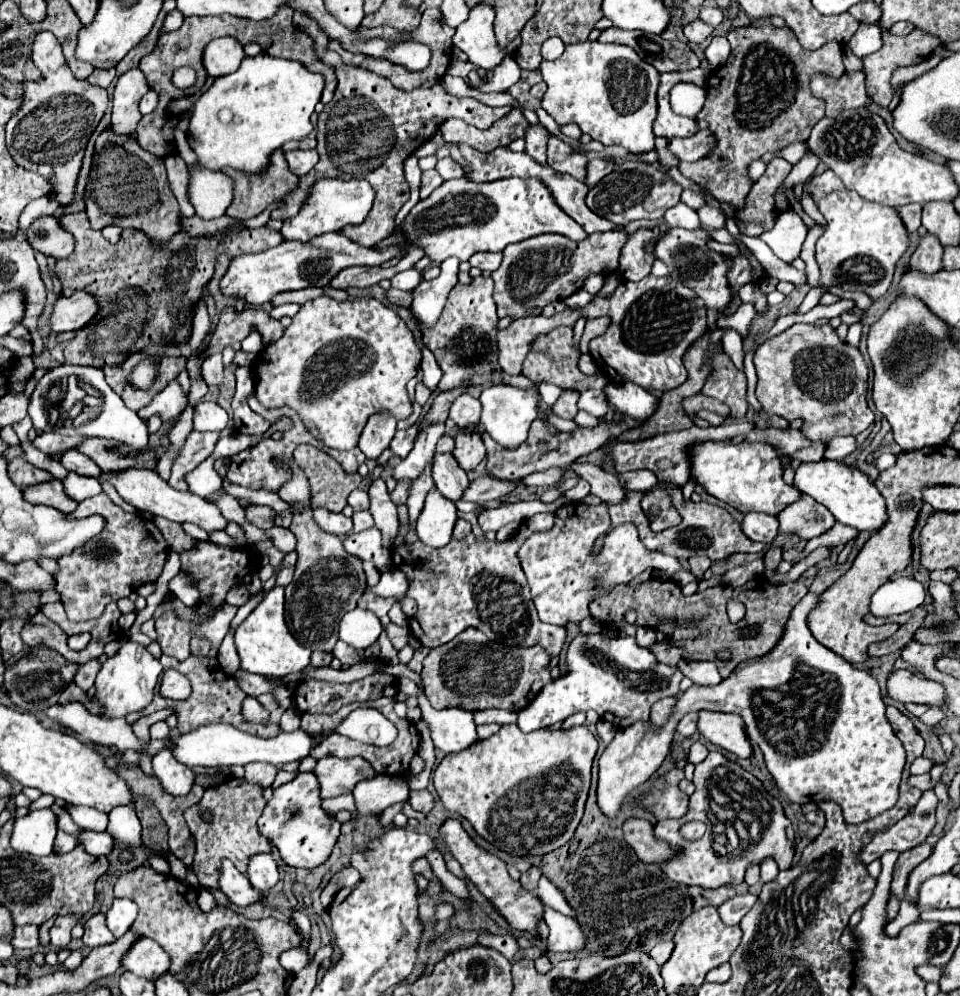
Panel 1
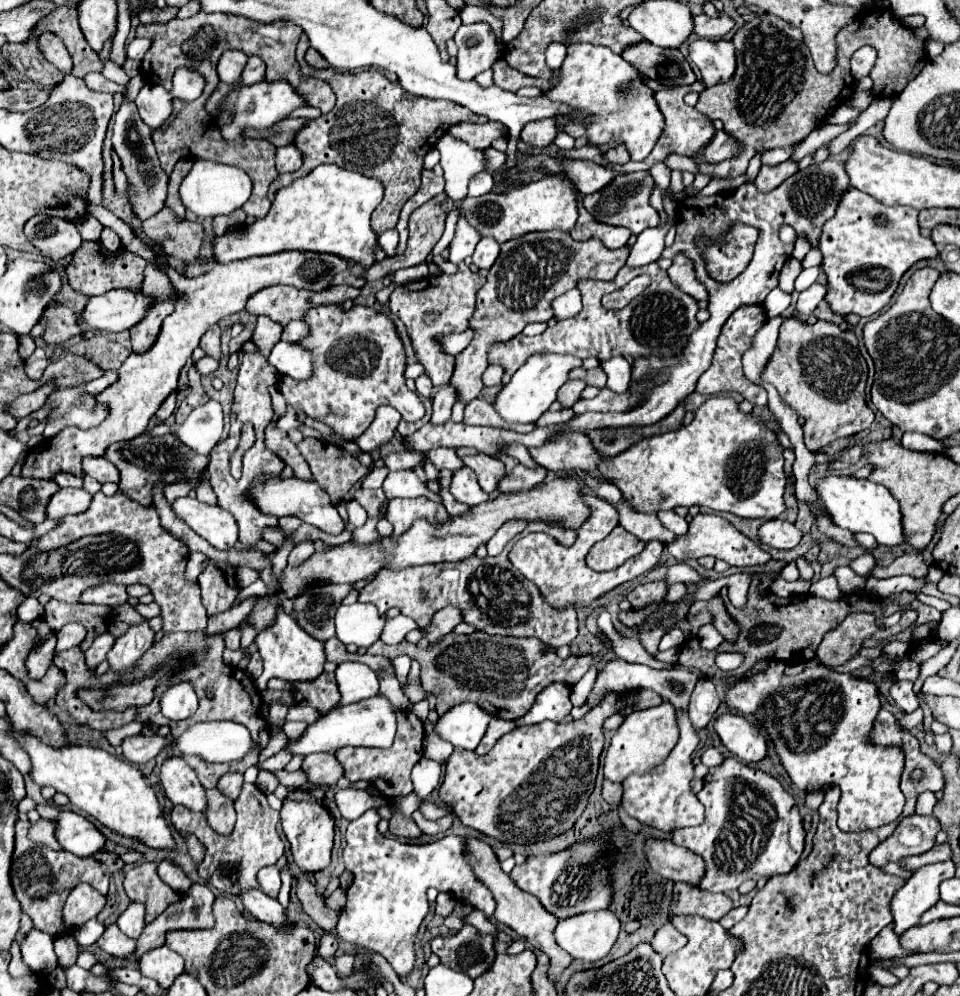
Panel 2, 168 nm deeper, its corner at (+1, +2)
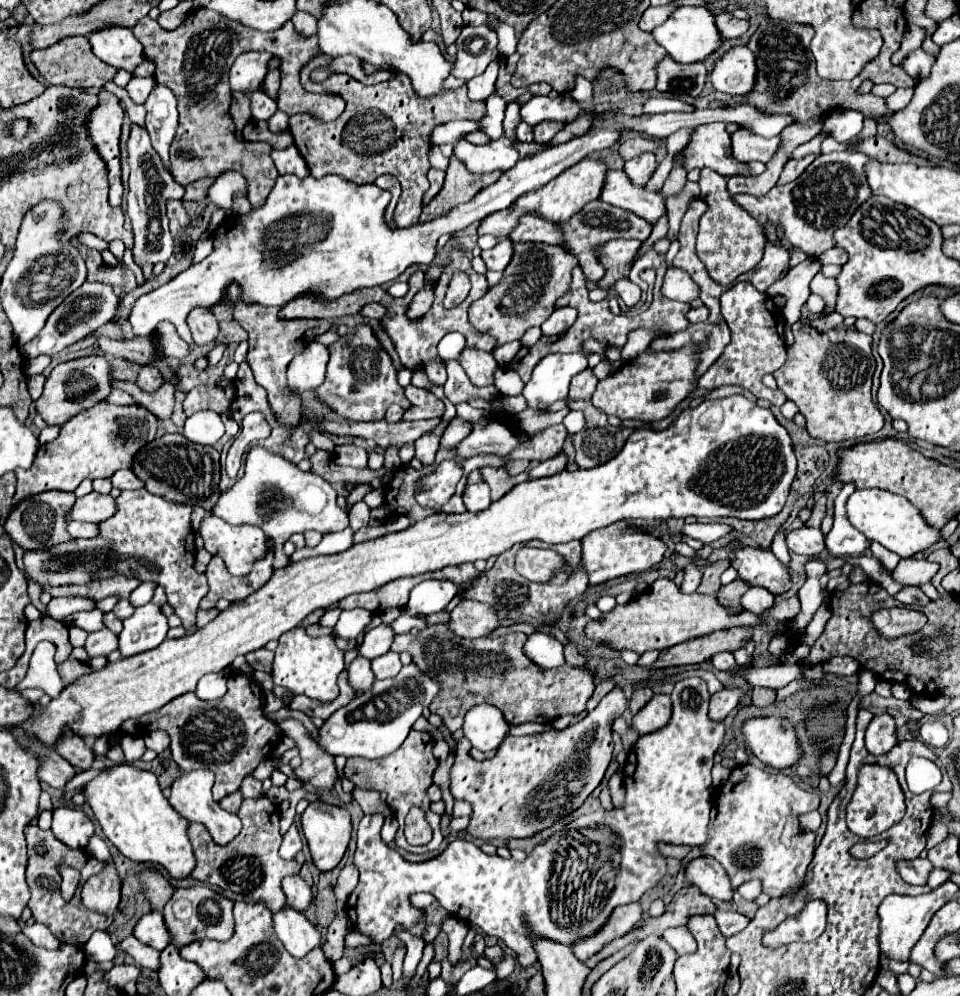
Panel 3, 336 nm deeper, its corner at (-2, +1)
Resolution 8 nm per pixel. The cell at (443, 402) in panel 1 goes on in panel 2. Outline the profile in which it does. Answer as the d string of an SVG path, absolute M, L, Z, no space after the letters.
M560 230L528 232L520 238L504 242L498 260L494 262L494 266L488 272L488 282L482 286L482 290L476 296L476 310L470 318L470 328L474 330L474 338L472 338L470 346L456 356L456 370L454 370L454 376L450 382L456 384L456 390L460 390L460 400L470 402L470 400L478 398L480 390L484 388L482 374L488 366L488 350L494 344L512 340L530 322L548 322L552 318L552 308L550 308L552 300L572 288L576 288L576 280L580 280L580 278L594 278L594 280L606 280L606 282L614 280L618 270L626 264L628 252L630 252L628 246L624 246L616 252L608 252L608 248L604 248L604 244L600 244L600 240L576 242L566 232L560 232Z

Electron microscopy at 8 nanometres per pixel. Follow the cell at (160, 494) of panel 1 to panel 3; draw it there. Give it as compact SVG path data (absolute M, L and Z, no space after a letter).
M215 515L203 517L199 533L205 549L221 557L233 575L247 575L251 565L267 551L265 533L259 527L231 525Z

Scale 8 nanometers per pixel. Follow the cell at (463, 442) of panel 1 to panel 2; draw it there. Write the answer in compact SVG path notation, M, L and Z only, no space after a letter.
M476 454L462 458L468 468L474 470L478 476L478 482L486 494L492 494L498 490L498 482L506 476L506 468L502 460L494 460L488 454Z

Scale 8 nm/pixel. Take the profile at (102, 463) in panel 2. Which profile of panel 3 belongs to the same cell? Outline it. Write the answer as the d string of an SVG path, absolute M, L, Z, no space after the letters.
M119 469L119 473L113 473L109 479L113 487L117 489L141 489L143 487L143 481L137 479L131 469Z

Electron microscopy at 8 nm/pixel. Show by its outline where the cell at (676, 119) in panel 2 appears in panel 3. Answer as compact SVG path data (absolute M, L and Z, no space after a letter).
M707 123L707 125L699 125L693 129L691 133L691 139L689 143L683 147L681 153L675 155L675 163L681 163L687 171L691 169L713 169L725 177L731 177L731 175L749 175L747 167L739 161L735 161L731 157L731 137L729 133L725 131L725 123Z

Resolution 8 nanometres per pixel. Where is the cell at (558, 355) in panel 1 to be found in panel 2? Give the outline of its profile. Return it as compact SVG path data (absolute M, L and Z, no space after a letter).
M576 368L570 372L570 378L580 378L584 380L588 386L596 386L596 388L604 388L606 386L606 374L602 368L594 368L594 370L584 370L584 368Z

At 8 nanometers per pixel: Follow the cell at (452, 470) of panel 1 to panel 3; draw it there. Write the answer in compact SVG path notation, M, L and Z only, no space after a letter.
M481 481L481 483L475 483L475 485L467 485L465 491L463 491L463 503L465 503L467 511L473 511L473 513L487 509L491 505L487 483Z

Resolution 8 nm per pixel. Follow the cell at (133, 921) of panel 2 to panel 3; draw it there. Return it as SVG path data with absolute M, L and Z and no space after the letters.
M151 911L147 915L143 915L135 929L133 929L133 935L145 943L145 945L151 945L153 949L161 951L169 945L169 931L165 927L165 921L163 921L163 915L157 913L157 911Z

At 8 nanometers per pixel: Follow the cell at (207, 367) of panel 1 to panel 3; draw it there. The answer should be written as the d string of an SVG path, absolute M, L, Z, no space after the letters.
M201 307L193 309L187 317L187 323L197 345L209 345L219 335L219 323L209 309L201 309Z

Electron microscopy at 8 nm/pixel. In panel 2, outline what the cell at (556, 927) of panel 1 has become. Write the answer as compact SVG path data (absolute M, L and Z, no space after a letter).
M598 910L560 920L556 926L556 942L574 958L594 962L610 952L618 932L618 916L612 910Z

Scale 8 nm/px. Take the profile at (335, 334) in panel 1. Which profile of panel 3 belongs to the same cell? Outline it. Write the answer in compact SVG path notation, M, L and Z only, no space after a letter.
M357 325L351 335L341 335L329 345L329 351L331 361L327 365L327 377L325 383L317 387L315 397L339 417L347 421L379 421L393 403L401 405L403 409L411 407L403 387L397 381L397 369L393 367L391 357L381 347L369 325Z

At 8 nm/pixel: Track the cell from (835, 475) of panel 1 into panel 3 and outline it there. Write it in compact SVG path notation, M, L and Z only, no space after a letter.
M857 489L845 503L845 513L851 525L865 533L867 539L881 543L899 557L913 557L939 541L939 531L929 527L919 509L911 505L903 495L893 495L883 489Z

